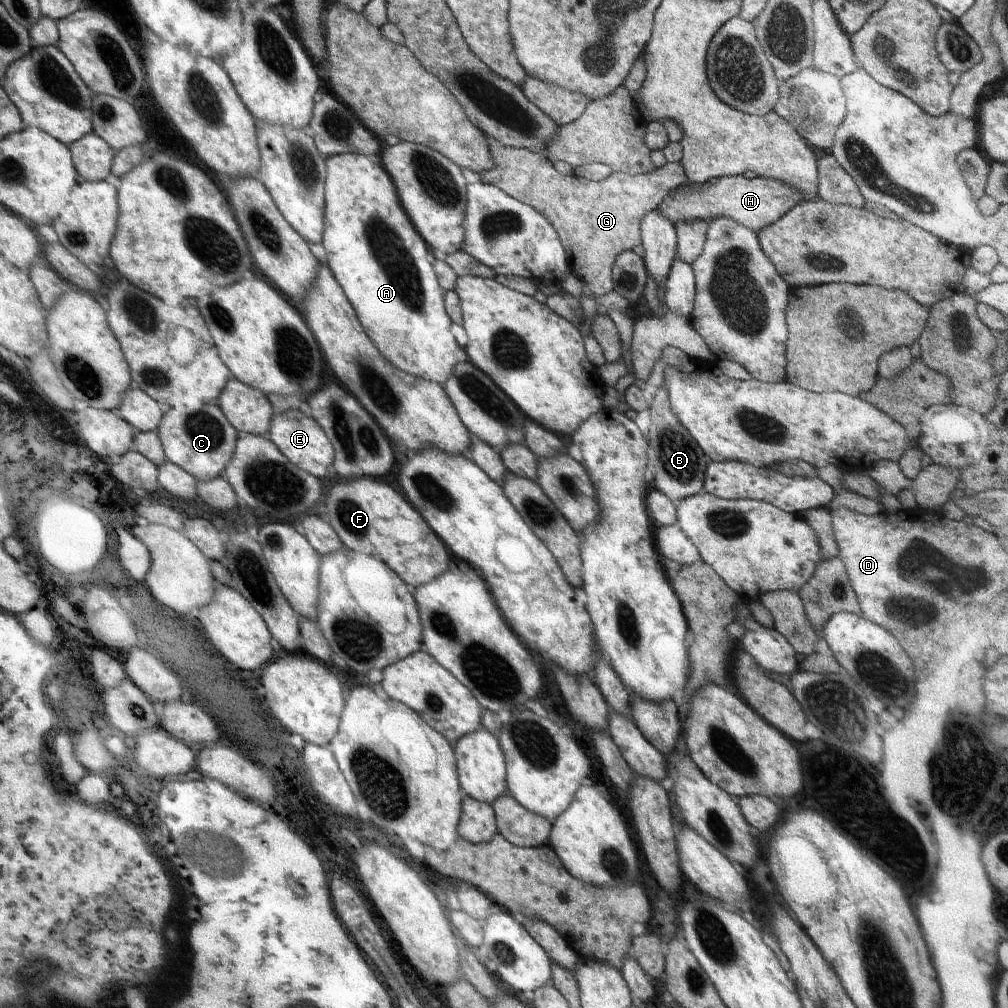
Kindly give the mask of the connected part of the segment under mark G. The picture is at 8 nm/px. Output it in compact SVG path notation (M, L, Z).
M486 134L484 139L495 166L472 176L544 216L558 234L570 272L576 272L594 295L614 291L611 269L616 256L641 244L640 224L644 216L655 210L671 191L688 182L679 163L667 163L642 175L614 171L602 181L590 181L577 175L563 176L542 154L503 146Z

